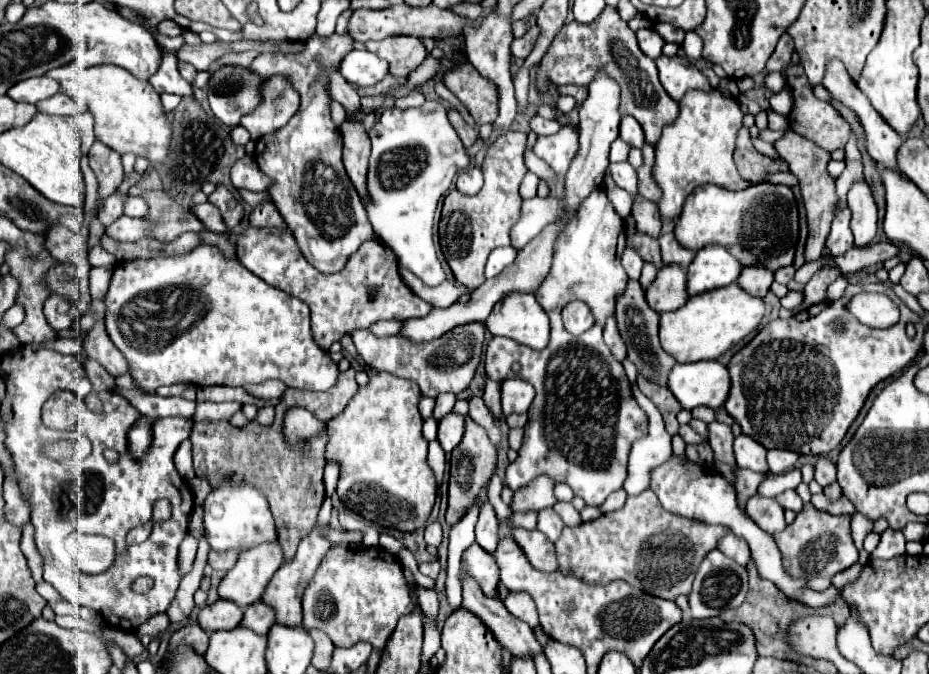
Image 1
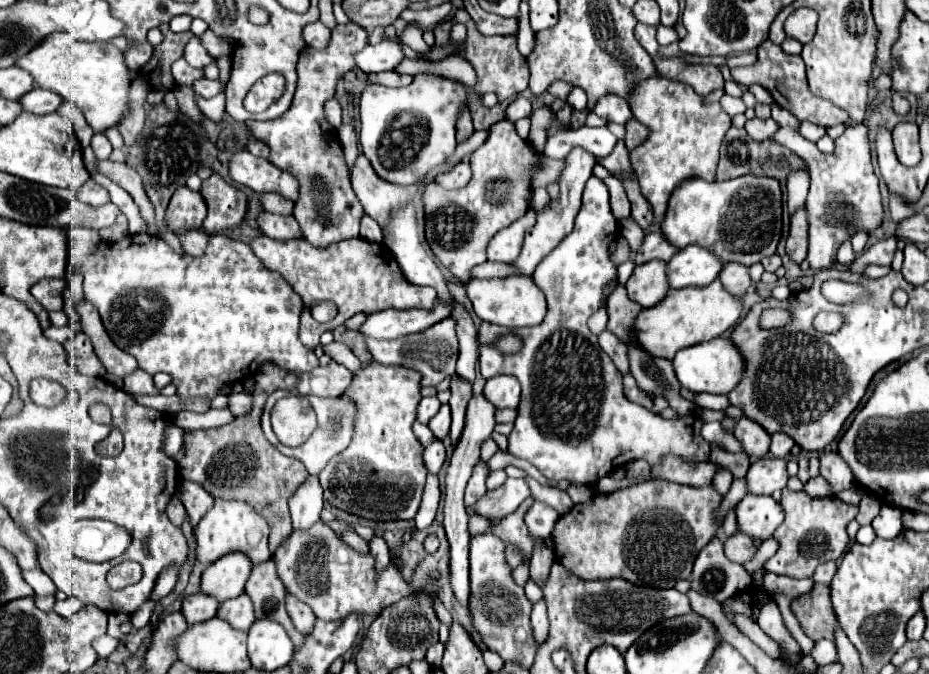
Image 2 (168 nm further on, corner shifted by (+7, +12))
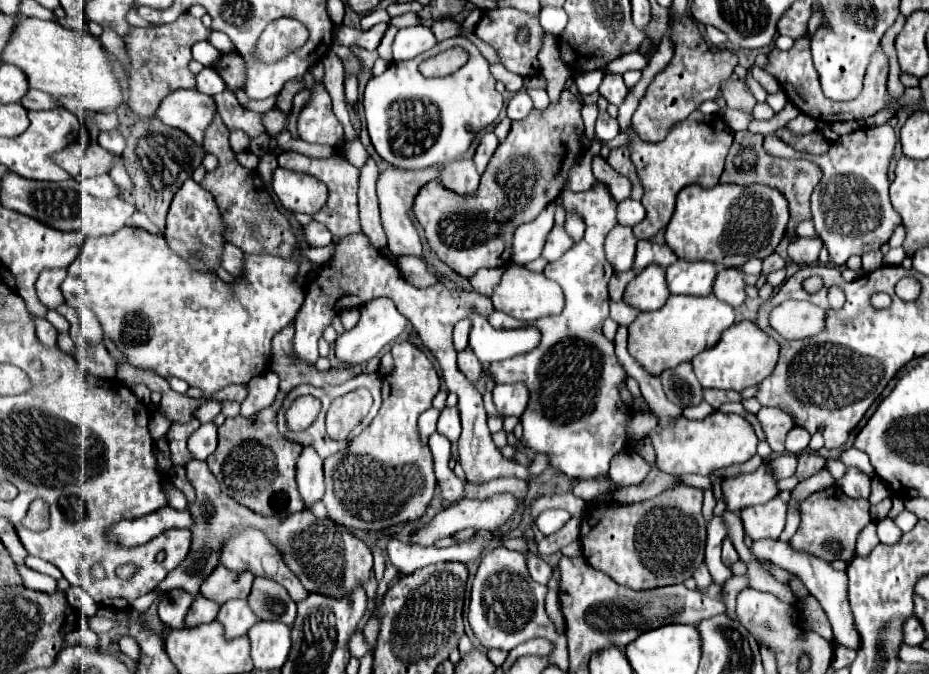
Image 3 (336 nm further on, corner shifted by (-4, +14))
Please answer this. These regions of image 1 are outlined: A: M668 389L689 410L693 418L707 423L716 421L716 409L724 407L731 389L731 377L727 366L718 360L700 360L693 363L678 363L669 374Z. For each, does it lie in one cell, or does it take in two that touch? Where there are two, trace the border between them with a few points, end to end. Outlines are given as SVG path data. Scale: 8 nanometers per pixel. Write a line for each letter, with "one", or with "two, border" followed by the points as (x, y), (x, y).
A: two, border (715, 409), (707, 405), (696, 405), (689, 410)

